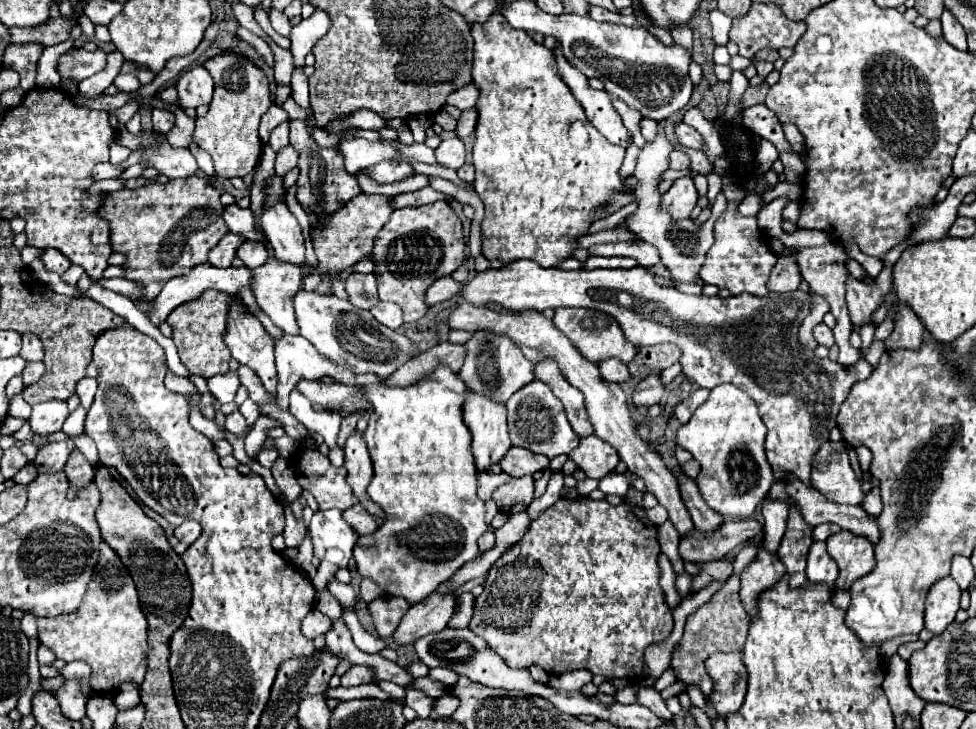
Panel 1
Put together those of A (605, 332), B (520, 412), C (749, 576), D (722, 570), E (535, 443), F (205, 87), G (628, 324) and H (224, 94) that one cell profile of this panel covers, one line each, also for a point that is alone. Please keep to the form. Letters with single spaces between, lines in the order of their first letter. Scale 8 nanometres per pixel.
A
B E
C
D
F
G
H

